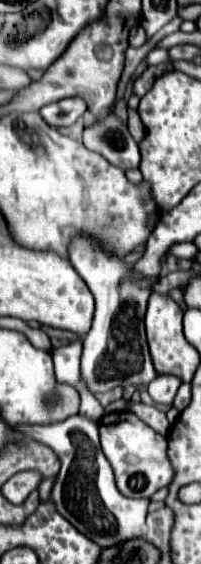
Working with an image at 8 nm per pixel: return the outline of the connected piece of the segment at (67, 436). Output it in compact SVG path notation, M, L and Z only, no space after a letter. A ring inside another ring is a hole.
M75 414L59 424L47 426L21 426L25 438L33 438L45 446L49 446L61 460L61 472L55 478L51 490L51 502L55 504L57 512L69 520L79 532L91 538L101 548L119 544L129 540L131 536L143 536L143 524L147 516L147 506L151 498L127 498L121 496L115 484L113 468L107 462L105 454L99 446L99 422Z

